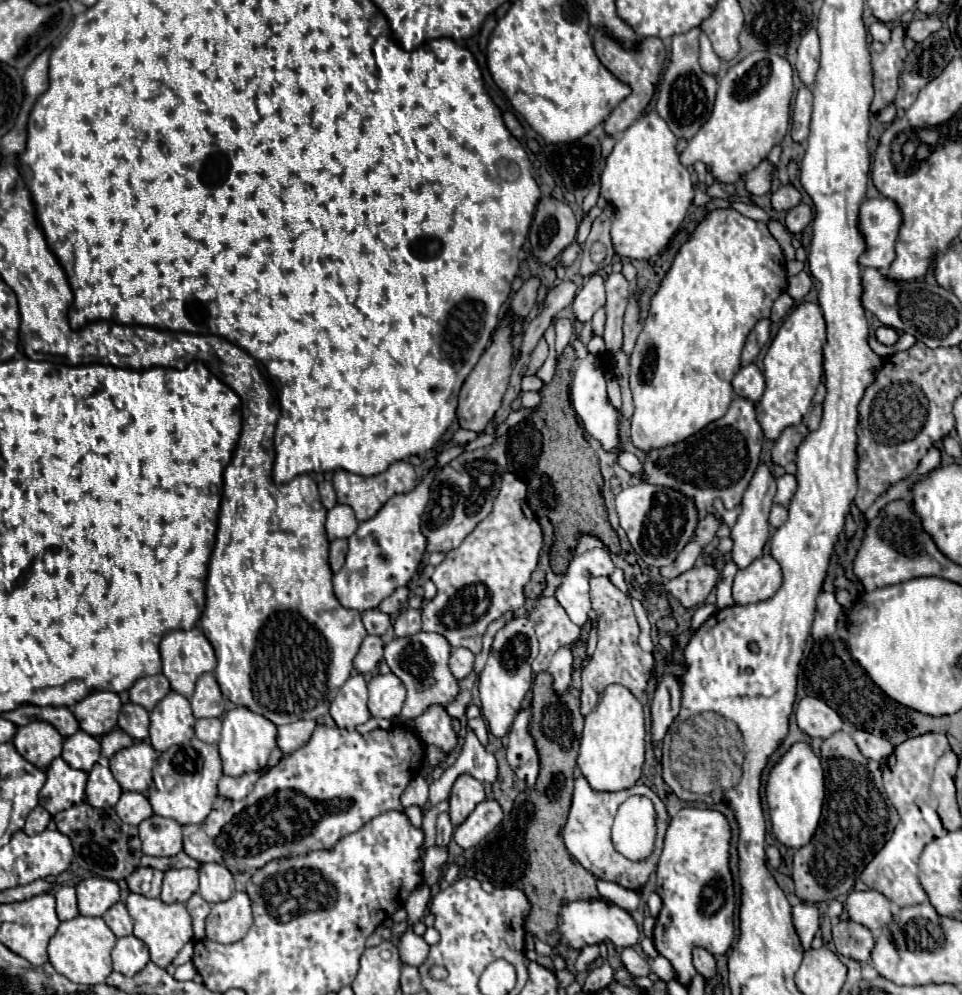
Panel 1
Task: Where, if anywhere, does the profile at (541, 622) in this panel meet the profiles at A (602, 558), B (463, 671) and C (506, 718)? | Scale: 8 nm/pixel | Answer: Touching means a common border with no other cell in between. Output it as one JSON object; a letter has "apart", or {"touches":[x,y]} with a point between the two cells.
{"A":{"touches":[565,611]},"B":"apart","C":{"touches":[537,642]}}

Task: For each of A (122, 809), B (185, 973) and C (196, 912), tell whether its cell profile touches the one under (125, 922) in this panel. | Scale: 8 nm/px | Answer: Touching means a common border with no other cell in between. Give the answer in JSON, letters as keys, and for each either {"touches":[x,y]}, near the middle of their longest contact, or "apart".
{"A":"apart","B":"apart","C":"apart"}

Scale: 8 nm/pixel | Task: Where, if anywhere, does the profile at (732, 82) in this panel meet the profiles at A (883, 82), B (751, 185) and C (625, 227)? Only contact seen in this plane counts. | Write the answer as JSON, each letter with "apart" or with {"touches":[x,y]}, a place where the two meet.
{"A":"apart","B":{"touches":[753,166]},"C":{"touches":[681,162]}}

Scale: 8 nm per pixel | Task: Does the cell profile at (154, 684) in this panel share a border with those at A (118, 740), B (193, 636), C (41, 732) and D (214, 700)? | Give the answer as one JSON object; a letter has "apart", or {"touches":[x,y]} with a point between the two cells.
{"A":"apart","B":{"touches":[167,679]},"C":"apart","D":"apart"}

